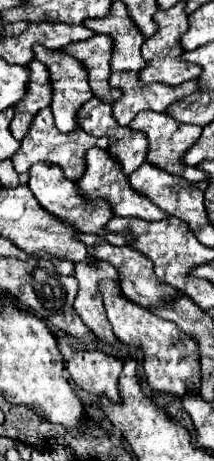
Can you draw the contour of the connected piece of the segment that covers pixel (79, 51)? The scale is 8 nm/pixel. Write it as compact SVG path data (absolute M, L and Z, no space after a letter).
M94 34L88 40L68 44L66 48L62 48L62 52L70 54L78 62L82 62L82 66L88 72L90 90L94 92L94 96L98 100L102 100L104 104L112 104L114 100L118 100L122 96L120 90L108 86L108 76L110 76L110 64L108 62L110 62L110 52L112 52L110 36Z

